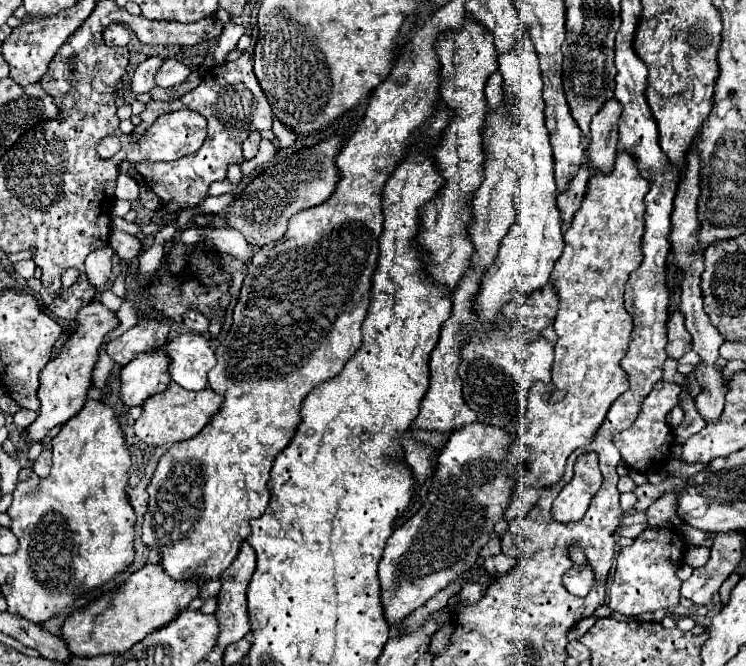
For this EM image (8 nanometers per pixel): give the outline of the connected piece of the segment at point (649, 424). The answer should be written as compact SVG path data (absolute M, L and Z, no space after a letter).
M664 380L656 382L654 390L642 402L642 410L640 410L636 422L616 438L614 444L620 450L628 468L632 468L640 474L658 472L658 470L666 468L666 464L670 460L670 454L672 454L670 446L674 442L674 434L672 434L672 428L666 422L666 416L674 406L678 406L680 392L682 392L682 388L674 382L664 382Z

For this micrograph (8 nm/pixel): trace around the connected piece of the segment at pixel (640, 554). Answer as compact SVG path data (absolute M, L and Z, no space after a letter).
M648 528L634 538L632 546L620 550L616 558L616 572L610 586L612 611L625 616L640 615L660 609L674 609L680 602L682 580L676 576L676 570L684 558L684 540L678 532L670 528Z

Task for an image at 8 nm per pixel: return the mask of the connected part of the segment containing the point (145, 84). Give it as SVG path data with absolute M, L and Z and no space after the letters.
M152 56L152 58L144 60L142 64L138 64L138 68L132 76L132 92L134 94L150 92L150 88L154 86L154 74L162 66L164 60L166 60L164 56Z

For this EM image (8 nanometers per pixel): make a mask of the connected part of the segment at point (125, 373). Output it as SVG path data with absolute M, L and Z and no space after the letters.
M144 352L136 360L128 362L120 372L120 394L122 402L128 406L142 404L148 396L162 392L168 384L168 352Z

